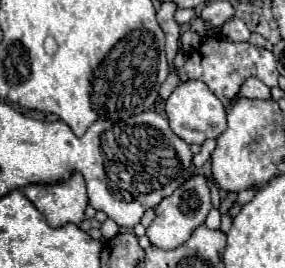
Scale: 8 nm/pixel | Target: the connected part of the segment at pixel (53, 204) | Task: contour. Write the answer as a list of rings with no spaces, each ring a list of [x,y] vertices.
[[[76,171],[70,175],[68,181],[52,185],[30,183],[22,191],[40,211],[44,211],[52,227],[60,227],[60,223],[78,225],[86,217],[84,215],[84,209],[88,205],[86,183],[84,177]]]

